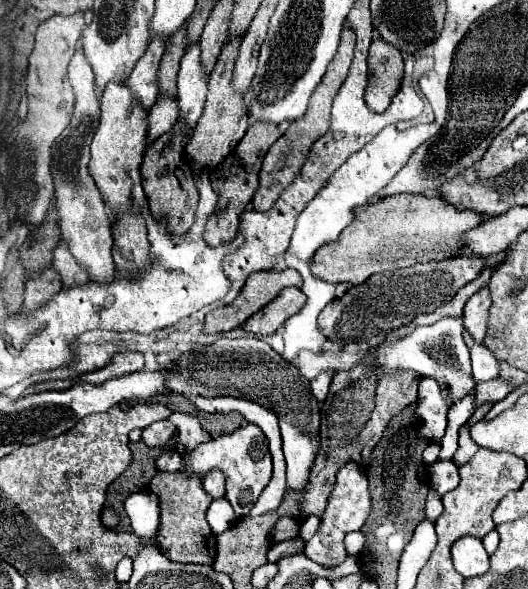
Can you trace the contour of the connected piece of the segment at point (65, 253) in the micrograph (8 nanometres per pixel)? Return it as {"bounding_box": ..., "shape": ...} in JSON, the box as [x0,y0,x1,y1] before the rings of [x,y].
{"bounding_box":[53,242,89,288],"shape":[[[61,242],[55,252],[53,252],[53,270],[57,270],[57,274],[61,276],[61,284],[63,288],[71,288],[71,286],[85,286],[89,282],[85,270],[75,262],[75,258],[71,256],[71,252],[67,250],[67,244]]]}

